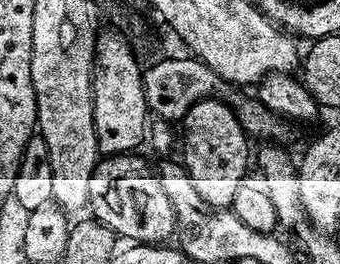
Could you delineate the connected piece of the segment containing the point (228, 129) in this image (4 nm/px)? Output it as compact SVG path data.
M221 98L200 100L187 110L185 117L179 121L179 128L185 131L185 160L183 159L183 167L191 180L191 186L195 188L199 198L203 198L203 202L207 202L212 208L228 209L235 198L235 190L239 190L243 186L244 180L241 179L245 176L245 167L251 164L250 141L247 139L247 133L242 128L241 121L238 120L234 109L232 107L228 108L221 101Z

